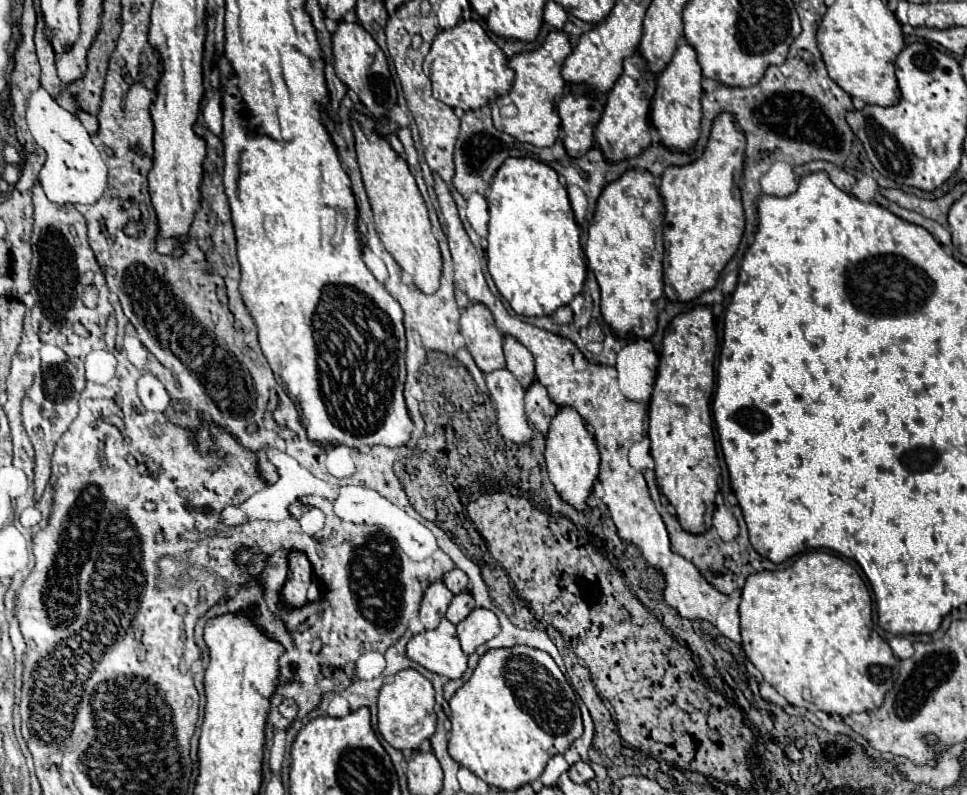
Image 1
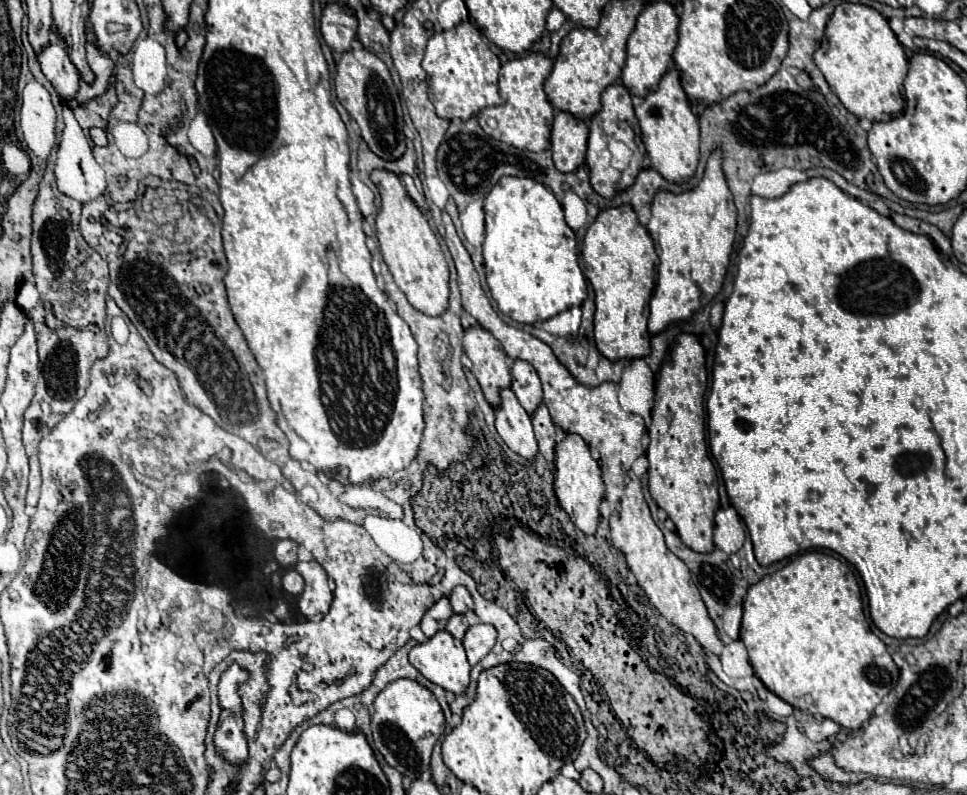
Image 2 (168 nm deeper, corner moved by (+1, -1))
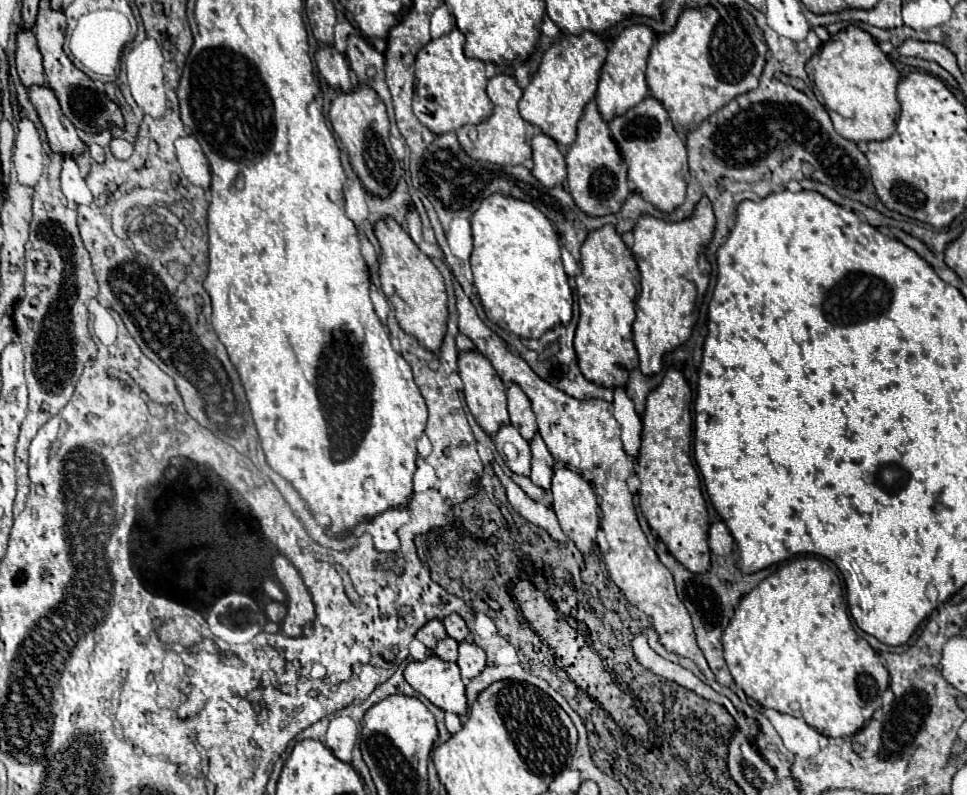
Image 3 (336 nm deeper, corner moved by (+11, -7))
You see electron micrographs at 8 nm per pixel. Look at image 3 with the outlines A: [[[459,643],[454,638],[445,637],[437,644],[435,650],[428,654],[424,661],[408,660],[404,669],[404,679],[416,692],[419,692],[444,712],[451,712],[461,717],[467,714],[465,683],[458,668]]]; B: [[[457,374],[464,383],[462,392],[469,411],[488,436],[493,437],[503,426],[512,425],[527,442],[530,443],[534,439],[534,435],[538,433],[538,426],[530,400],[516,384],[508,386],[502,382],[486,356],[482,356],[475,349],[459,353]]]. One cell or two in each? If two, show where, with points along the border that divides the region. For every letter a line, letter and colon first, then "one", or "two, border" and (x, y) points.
A: two, border (431, 653), (445, 661), (456, 663)
B: two, border (508, 386), (506, 388), (506, 409), (511, 424)

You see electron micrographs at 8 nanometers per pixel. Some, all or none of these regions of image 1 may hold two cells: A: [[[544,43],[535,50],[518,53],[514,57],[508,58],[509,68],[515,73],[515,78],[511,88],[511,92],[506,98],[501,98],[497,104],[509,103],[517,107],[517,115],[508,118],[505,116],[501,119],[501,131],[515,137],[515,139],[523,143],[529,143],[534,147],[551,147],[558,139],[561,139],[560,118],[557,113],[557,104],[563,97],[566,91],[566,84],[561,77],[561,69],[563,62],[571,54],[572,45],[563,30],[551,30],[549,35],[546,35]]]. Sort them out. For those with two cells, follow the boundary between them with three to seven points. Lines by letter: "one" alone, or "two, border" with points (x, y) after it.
A: one

